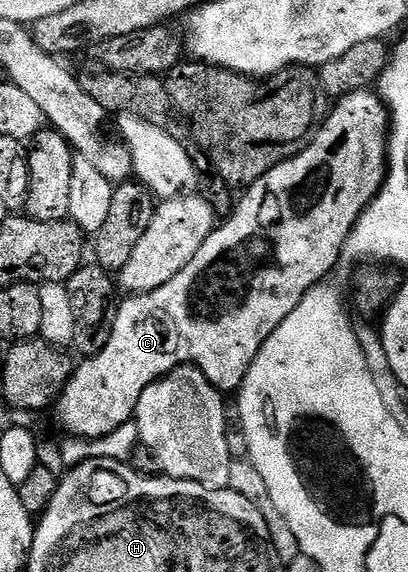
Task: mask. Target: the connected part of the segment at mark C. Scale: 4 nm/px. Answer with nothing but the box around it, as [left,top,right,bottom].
[54,88,390,438]

